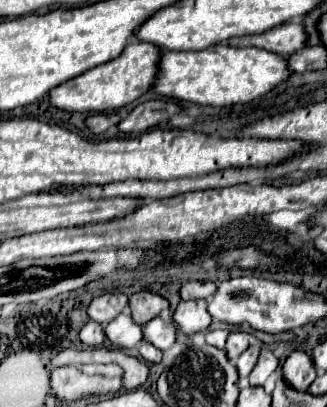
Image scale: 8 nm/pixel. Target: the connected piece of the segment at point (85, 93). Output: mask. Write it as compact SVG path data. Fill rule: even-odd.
M130 43L124 49L124 55L120 59L112 59L112 63L104 63L100 67L94 67L92 71L70 79L68 83L62 83L56 87L56 91L50 91L50 103L64 111L82 111L82 113L112 113L120 107L126 107L128 103L136 101L144 93L152 89L158 77L158 63L162 59L162 49L158 49L152 43Z

